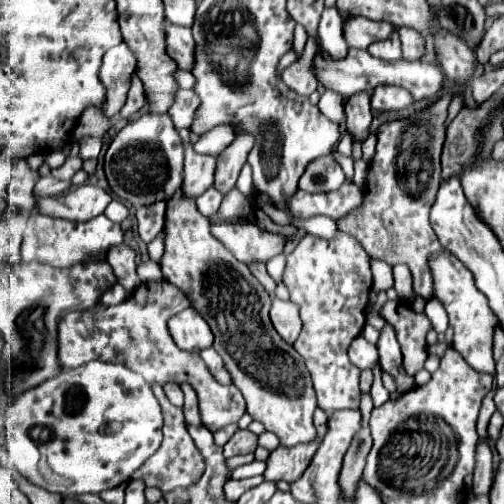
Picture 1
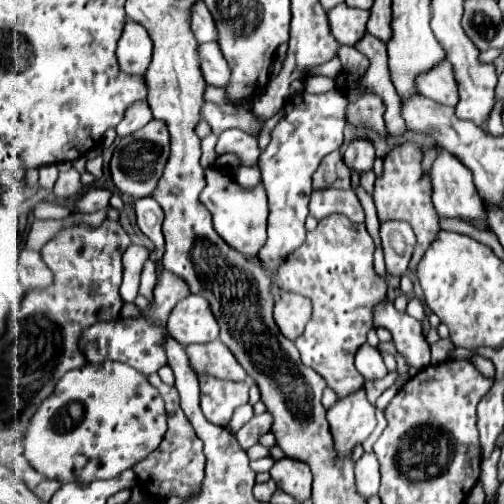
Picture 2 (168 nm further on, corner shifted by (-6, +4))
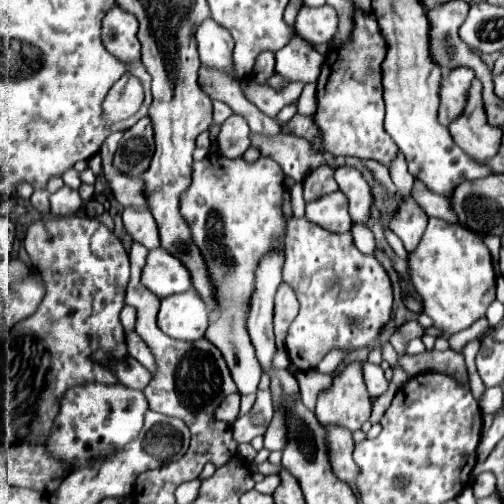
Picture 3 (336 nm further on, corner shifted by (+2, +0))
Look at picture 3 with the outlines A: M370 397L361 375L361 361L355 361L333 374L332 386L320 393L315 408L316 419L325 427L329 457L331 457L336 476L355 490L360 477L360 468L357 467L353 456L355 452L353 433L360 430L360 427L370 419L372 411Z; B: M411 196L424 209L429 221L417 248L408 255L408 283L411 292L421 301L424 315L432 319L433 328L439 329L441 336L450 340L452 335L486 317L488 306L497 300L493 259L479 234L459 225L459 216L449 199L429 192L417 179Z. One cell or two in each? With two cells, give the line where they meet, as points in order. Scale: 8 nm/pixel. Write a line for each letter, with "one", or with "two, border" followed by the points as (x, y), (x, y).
A: two, border (325, 427), (334, 425), (345, 427), (352, 433)
B: two, border (429, 217), (436, 217), (448, 223), (458, 225)

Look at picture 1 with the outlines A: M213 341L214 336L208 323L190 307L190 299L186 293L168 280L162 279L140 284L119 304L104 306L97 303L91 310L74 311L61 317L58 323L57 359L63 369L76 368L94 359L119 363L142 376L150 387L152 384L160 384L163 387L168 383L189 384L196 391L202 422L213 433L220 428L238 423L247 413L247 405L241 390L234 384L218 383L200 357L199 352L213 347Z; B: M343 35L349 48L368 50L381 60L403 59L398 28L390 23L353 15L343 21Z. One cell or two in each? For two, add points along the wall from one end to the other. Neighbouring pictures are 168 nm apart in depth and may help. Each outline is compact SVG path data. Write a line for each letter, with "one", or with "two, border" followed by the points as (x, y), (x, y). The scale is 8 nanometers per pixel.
A: two, border (189, 307), (174, 315), (167, 322), (167, 329), (180, 348), (198, 353)
B: two, border (397, 33), (393, 32), (385, 39), (375, 41), (367, 49)

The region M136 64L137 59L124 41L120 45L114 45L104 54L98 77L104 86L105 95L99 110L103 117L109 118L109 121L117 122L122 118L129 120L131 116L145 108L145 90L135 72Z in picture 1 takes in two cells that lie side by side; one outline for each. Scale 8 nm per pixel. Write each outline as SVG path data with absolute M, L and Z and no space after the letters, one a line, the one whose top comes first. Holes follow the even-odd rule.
M124 41L104 54L98 77L105 95L99 110L109 121L117 122L120 117L136 64L137 59Z
M136 72L131 77L130 89L128 90L126 101L123 104L119 119L130 119L141 109L145 108L145 90Z

